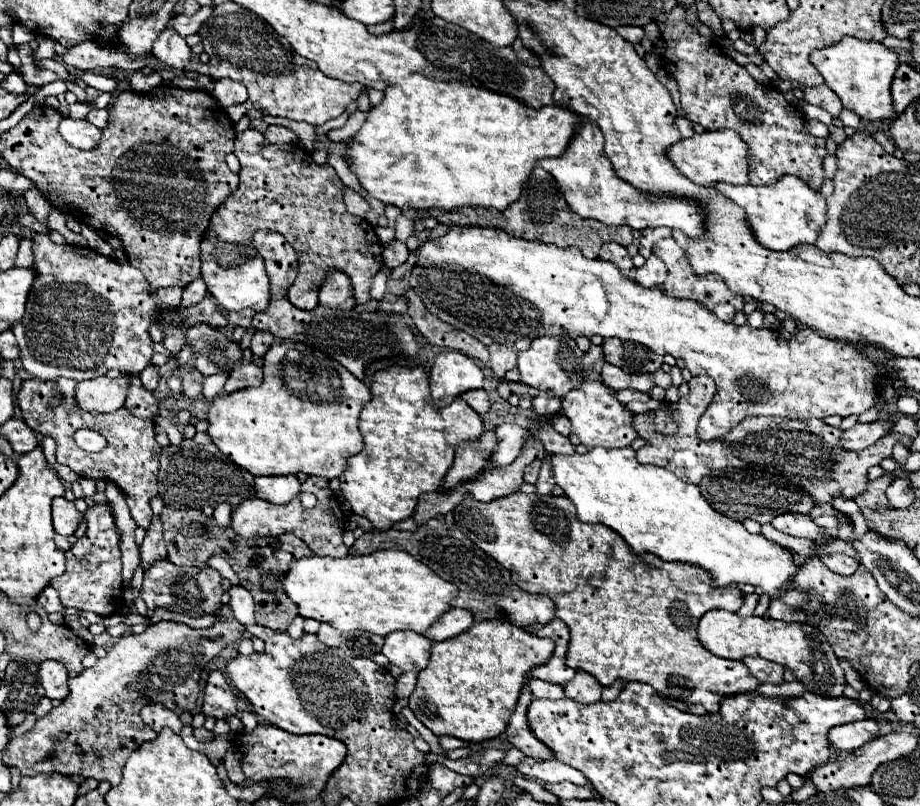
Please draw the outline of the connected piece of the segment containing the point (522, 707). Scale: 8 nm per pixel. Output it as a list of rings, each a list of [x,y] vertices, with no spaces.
[[[526,683],[526,685],[524,685],[524,691],[522,691],[522,695],[520,695],[520,699],[518,699],[516,711],[512,713],[510,723],[508,723],[508,727],[506,727],[506,737],[508,737],[508,741],[510,741],[516,749],[520,749],[526,757],[532,757],[532,759],[536,759],[536,761],[548,761],[548,759],[554,757],[552,751],[534,737],[534,733],[530,731],[528,721],[526,721],[526,709],[528,709],[530,701],[532,701],[532,693],[528,691],[528,683]]]

